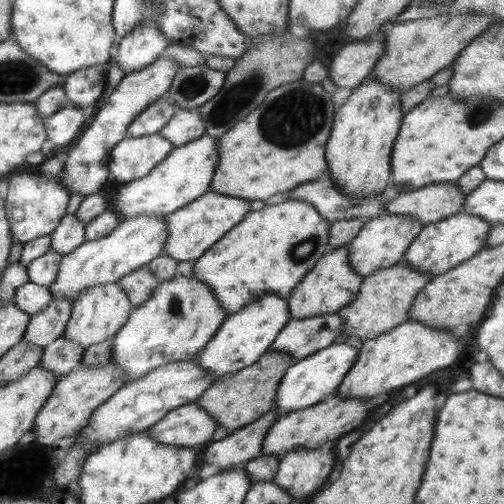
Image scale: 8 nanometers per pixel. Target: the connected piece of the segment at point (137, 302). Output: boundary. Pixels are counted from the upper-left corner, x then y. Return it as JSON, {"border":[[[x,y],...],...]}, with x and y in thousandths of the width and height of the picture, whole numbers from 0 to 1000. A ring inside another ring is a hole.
{"border":[[[290,528],[242,550],[232,562],[258,593],[262,607],[274,609],[300,589],[319,556]]]}

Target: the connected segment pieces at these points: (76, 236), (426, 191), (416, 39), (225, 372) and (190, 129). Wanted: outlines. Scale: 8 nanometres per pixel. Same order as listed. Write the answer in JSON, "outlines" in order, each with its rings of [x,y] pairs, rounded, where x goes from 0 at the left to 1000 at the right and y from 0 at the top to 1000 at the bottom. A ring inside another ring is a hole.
{"outlines":[[[[129,425],[119,444],[101,462],[101,494],[115,504],[135,504],[169,478],[169,448],[143,425]]],[[[901,357],[845,367],[821,381],[794,383],[780,397],[770,397],[760,417],[772,425],[812,425],[845,446],[913,421],[923,397],[925,387]]],[[[883,28],[800,46],[764,44],[764,101],[744,123],[742,135],[736,135],[734,153],[798,183],[813,179],[839,159],[895,131],[911,103],[976,44],[982,44],[978,32],[966,28],[907,28],[901,36]]],[[[522,583],[512,595],[488,603],[480,615],[448,625],[433,659],[427,659],[413,683],[391,700],[385,716],[419,738],[427,754],[460,744],[520,708],[575,633],[567,591],[550,583]]],[[[371,214],[351,216],[345,230],[315,260],[345,296],[381,284],[407,264],[409,250],[401,228]]]]}

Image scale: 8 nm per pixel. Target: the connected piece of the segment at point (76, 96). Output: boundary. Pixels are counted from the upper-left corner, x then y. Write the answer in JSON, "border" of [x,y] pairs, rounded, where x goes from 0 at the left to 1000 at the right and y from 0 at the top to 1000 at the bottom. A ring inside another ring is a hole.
{"border":[[[175,133],[141,143],[131,151],[125,167],[131,190],[139,204],[163,218],[179,218],[190,210],[194,196],[210,175],[212,155],[208,143],[196,143],[187,133]]]}

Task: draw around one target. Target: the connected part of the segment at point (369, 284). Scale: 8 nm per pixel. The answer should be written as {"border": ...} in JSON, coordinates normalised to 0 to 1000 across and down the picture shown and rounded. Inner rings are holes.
{"border":[[[790,520],[772,532],[754,534],[730,550],[720,550],[704,593],[669,621],[681,631],[681,661],[710,675],[738,675],[812,631],[812,615],[825,585],[857,546],[833,542],[806,520]]]}

